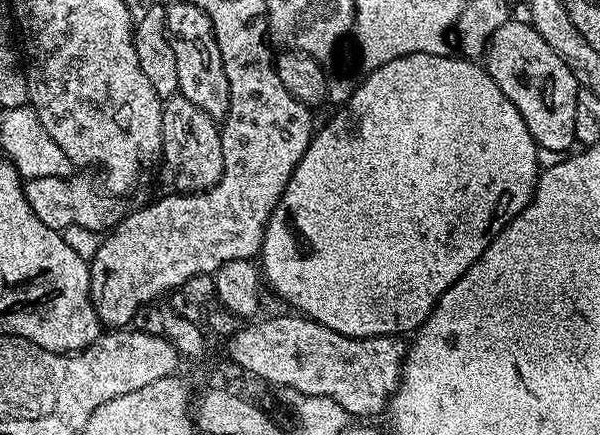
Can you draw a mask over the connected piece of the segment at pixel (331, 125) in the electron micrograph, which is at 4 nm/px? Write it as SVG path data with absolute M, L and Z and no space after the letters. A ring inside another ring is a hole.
M408 54L404 58L396 58L392 62L388 62L384 66L373 69L369 73L370 76L358 89L349 93L348 99L344 106L326 125L319 127L314 135L310 138L310 145L304 154L304 158L300 158L300 162L296 166L296 170L292 174L292 178L288 182L288 186L284 186L284 194L280 198L280 202L276 206L276 210L270 216L270 221L266 227L264 234L264 242L262 243L262 251L260 253L260 271L264 277L265 283L283 300L286 304L291 304L295 313L306 316L309 320L320 322L320 326L328 326L328 330L336 330L336 334L344 334L352 338L368 338L369 336L397 336L401 337L402 332L413 334L417 332L419 326L423 324L430 312L436 306L436 302L448 291L452 286L452 282L456 282L456 278L460 278L468 270L468 266L472 266L472 262L476 262L480 258L480 254L484 254L484 250L493 240L499 236L504 230L504 226L508 226L508 222L512 222L512 218L516 218L516 214L524 211L527 204L530 203L534 195L534 186L538 182L538 174L540 171L540 163L538 164L538 155L540 149L535 144L532 134L528 130L528 126L524 122L524 118L520 118L520 110L516 110L516 106L512 106L512 102L504 94L504 90L500 90L500 86L496 86L496 82L486 72L485 67L481 63L475 62L470 58L457 58L453 60L453 55L433 56L432 54Z

